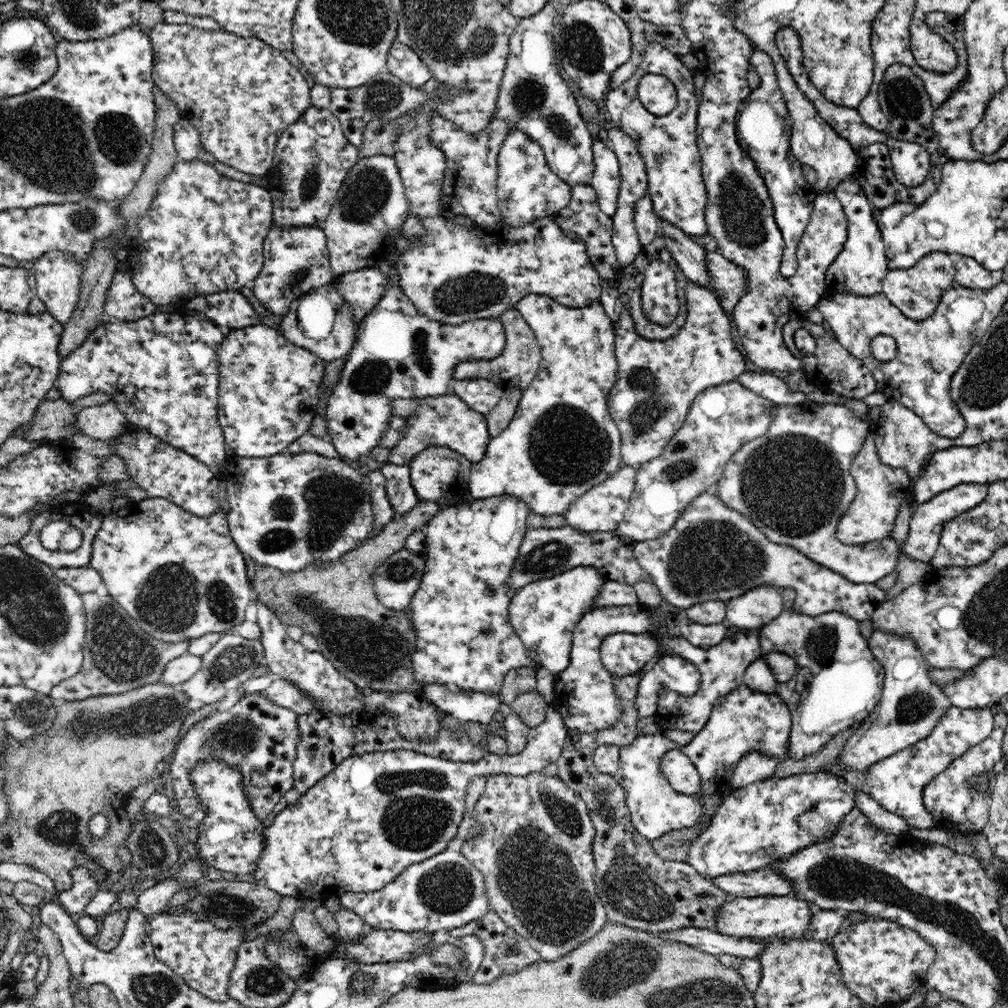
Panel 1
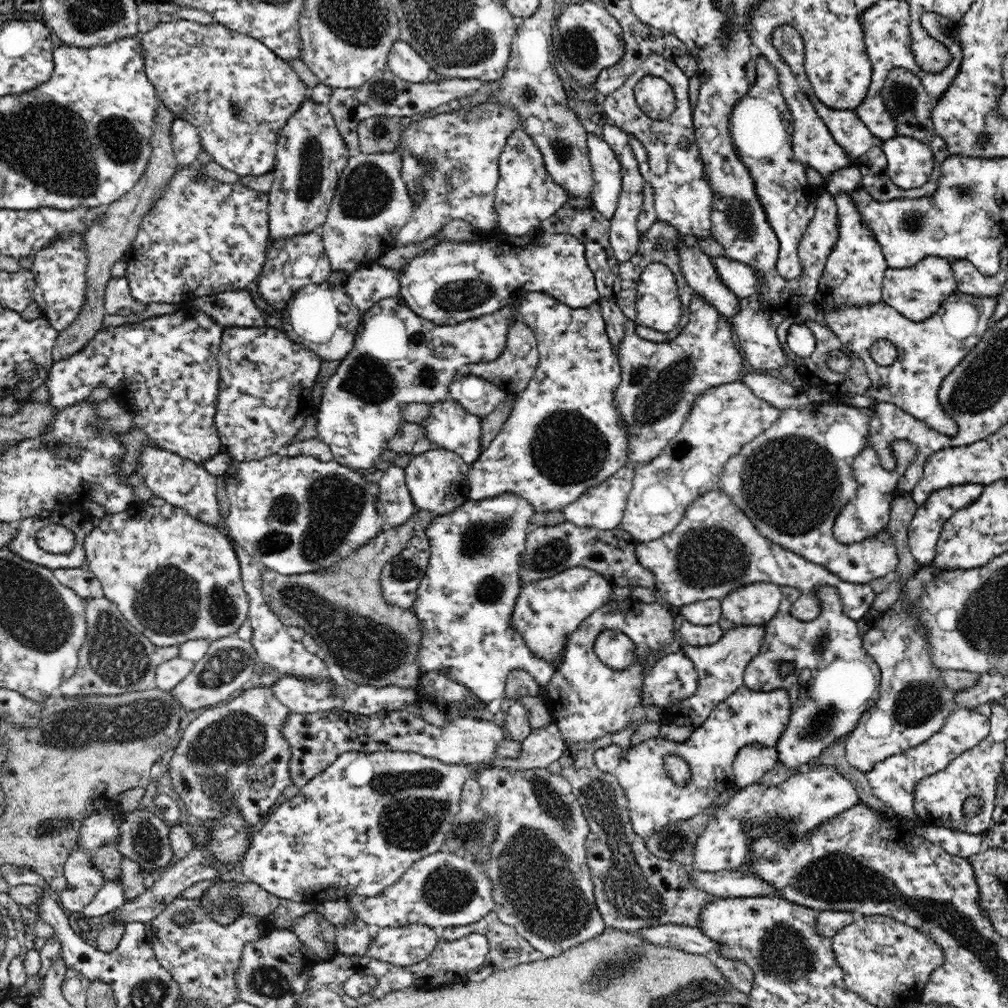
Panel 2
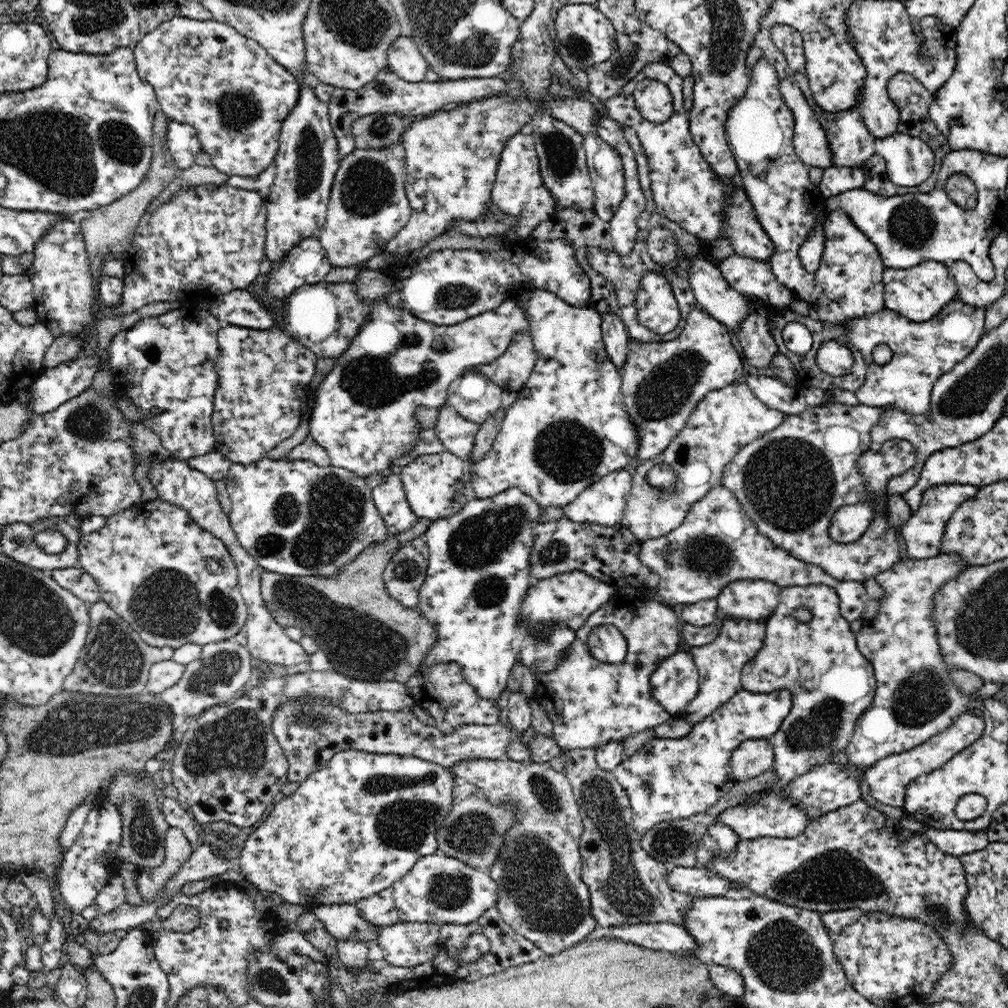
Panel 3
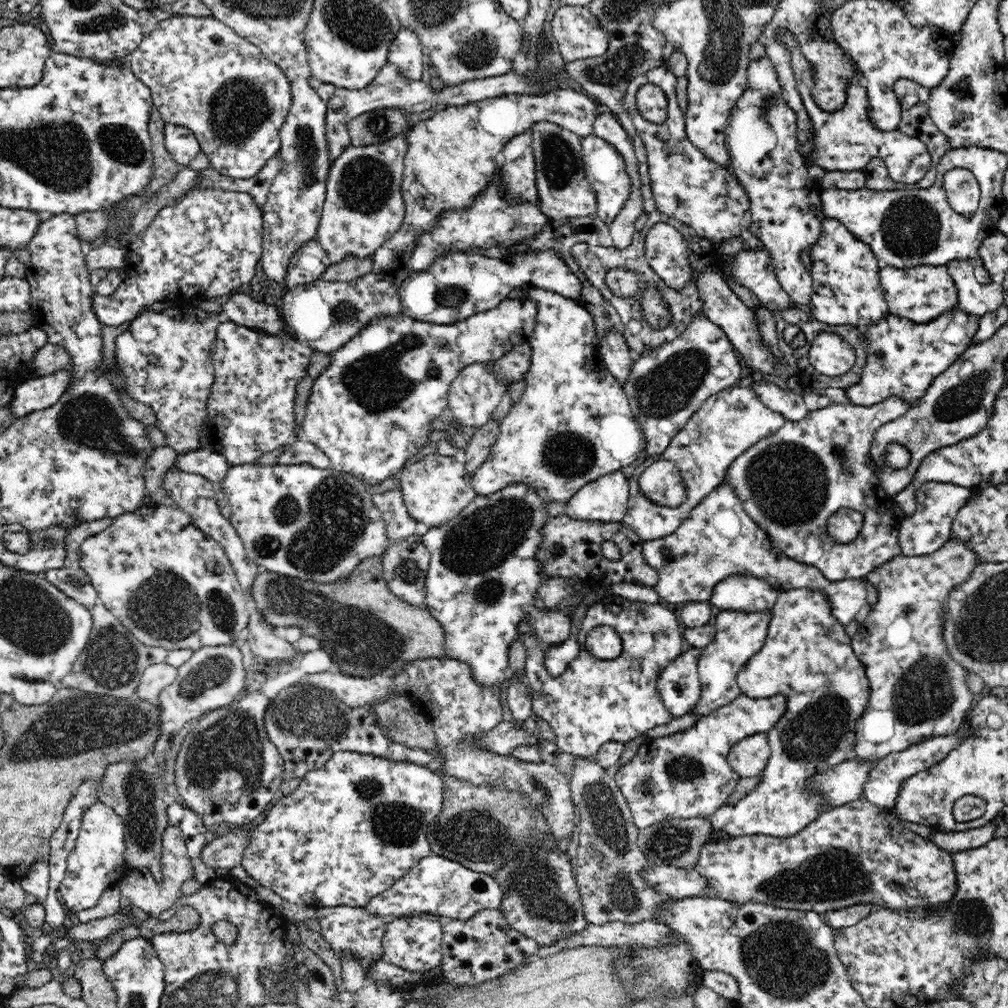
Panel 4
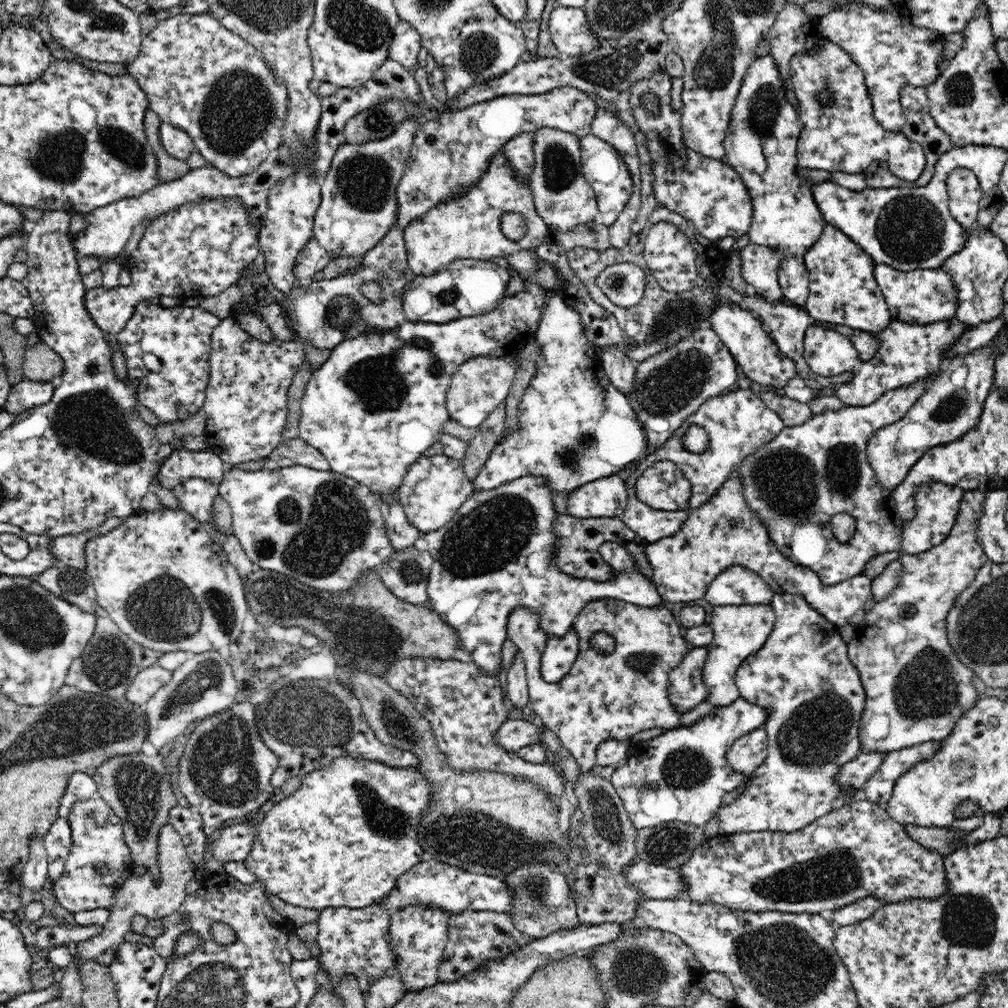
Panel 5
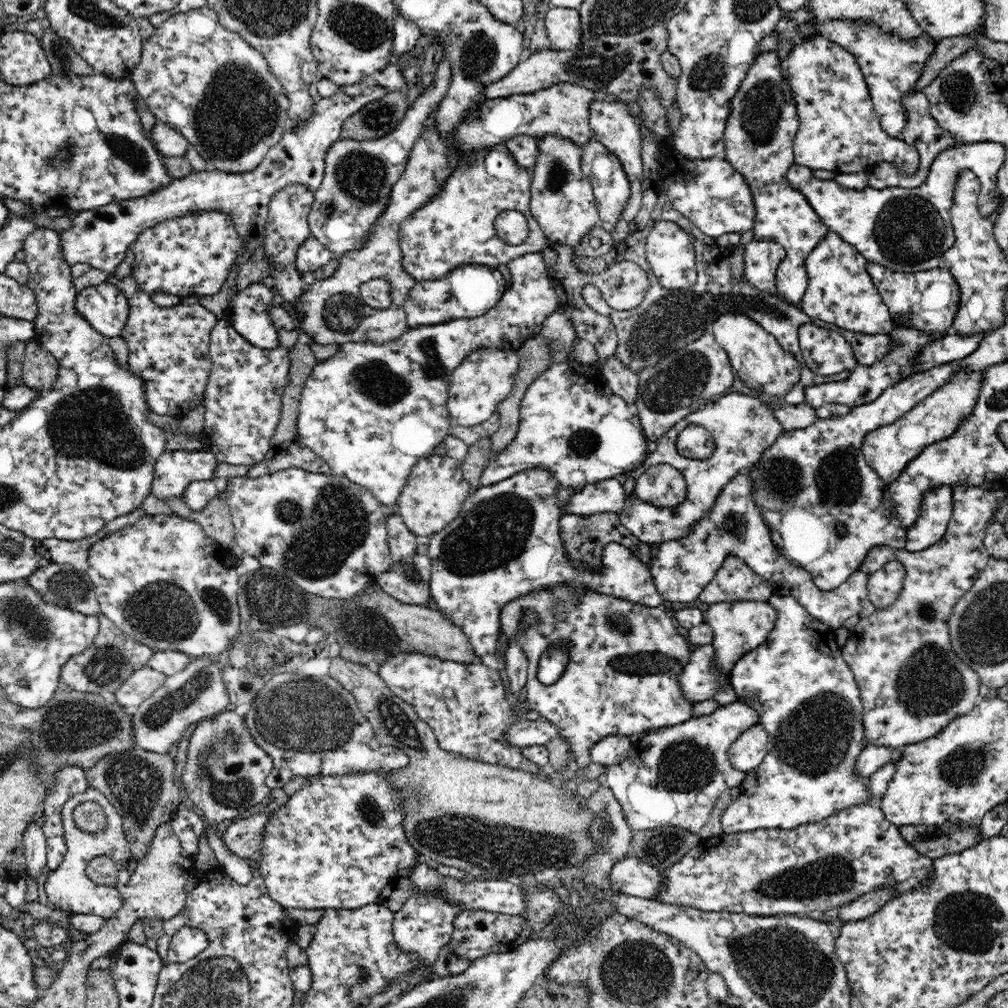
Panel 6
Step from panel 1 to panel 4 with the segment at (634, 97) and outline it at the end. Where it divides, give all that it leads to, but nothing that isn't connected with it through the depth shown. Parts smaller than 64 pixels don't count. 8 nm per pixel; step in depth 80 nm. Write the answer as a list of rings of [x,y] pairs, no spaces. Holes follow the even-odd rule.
[[[666,66],[652,68],[631,80],[624,94],[628,115],[646,147],[649,180],[657,210],[686,223],[702,238],[713,242],[740,237],[751,225],[750,199],[742,184],[732,178],[726,167],[706,158],[687,137],[685,113],[676,102],[676,83],[677,76]],[[648,83],[655,84],[666,95],[668,110],[662,124],[646,120],[638,111],[635,89]]]

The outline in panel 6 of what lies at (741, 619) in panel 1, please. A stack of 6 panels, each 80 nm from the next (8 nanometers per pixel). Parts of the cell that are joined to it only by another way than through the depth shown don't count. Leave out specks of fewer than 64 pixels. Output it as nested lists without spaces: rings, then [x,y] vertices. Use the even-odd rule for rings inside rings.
[[[728,555],[715,577],[703,588],[699,599],[709,605],[726,601],[766,602],[772,594],[772,588],[759,574],[738,556]]]

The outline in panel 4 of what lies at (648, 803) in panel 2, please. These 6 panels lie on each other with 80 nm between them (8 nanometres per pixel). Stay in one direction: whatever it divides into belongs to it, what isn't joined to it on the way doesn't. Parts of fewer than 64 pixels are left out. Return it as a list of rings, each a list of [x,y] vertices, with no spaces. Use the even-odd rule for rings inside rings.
[[[741,694],[706,716],[701,716],[684,732],[659,739],[647,738],[631,762],[615,774],[616,784],[630,807],[639,830],[673,818],[711,818],[734,792],[741,776],[729,765],[727,756],[733,744],[759,732],[767,733],[786,710],[785,696],[752,698]]]

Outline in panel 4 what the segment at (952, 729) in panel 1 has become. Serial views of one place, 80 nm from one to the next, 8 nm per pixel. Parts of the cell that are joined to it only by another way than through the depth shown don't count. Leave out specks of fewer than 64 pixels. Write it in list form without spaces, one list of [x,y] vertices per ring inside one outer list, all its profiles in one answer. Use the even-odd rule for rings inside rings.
[[[964,721],[956,732],[948,736],[935,736],[924,742],[914,744],[906,748],[906,750],[887,754],[884,758],[876,761],[876,766],[870,770],[868,780],[863,788],[864,798],[872,804],[892,809],[896,804],[902,782],[910,778],[913,774],[928,770],[933,764],[939,763],[940,760],[947,756],[952,748],[970,733],[971,728],[969,728],[969,724]]]

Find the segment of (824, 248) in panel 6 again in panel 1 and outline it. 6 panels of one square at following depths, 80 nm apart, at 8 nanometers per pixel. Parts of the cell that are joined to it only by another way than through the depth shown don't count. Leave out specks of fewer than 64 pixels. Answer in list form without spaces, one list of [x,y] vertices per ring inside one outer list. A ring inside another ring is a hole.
[[[856,177],[844,180],[833,192],[841,202],[847,216],[847,239],[826,271],[827,295],[838,294],[838,292],[853,292],[858,296],[880,294],[883,292],[884,277],[889,270],[885,244],[873,217],[870,201]]]

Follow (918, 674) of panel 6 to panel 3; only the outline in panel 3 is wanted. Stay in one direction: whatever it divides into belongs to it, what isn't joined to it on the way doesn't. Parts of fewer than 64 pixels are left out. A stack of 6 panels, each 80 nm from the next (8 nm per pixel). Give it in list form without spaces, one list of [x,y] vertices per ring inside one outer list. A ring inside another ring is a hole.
[[[938,553],[927,559],[902,559],[896,561],[888,570],[879,572],[873,579],[884,589],[880,599],[879,611],[871,619],[872,624],[866,629],[855,632],[858,650],[868,659],[876,679],[876,694],[872,704],[857,720],[854,734],[846,746],[846,756],[858,770],[866,770],[869,766],[891,754],[900,754],[921,745],[931,736],[944,732],[952,726],[956,716],[964,714],[972,706],[968,694],[950,679],[953,668],[945,664],[938,637],[936,625],[932,621],[932,598],[934,594],[950,580],[958,578],[967,569],[964,557],[956,553]]]

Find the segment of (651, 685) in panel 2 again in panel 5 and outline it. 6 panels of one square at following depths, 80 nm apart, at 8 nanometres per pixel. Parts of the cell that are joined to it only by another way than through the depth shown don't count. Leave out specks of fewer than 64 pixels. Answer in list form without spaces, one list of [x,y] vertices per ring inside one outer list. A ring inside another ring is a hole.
[[[694,647],[679,666],[668,671],[668,699],[678,711],[692,710],[708,698],[708,687],[702,681],[707,657],[708,647]]]

